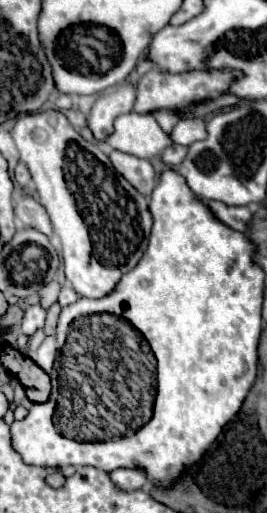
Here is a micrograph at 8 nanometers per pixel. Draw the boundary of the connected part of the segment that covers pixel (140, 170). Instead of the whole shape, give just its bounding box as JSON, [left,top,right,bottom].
[110,151,156,195]

